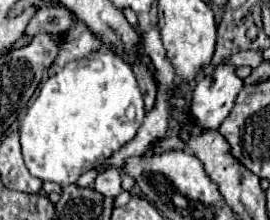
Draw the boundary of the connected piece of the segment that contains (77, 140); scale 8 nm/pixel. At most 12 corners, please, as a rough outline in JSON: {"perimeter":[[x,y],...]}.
{"perimeter":[[99,50],[41,84],[19,132],[75,184],[143,124],[131,66]]}

